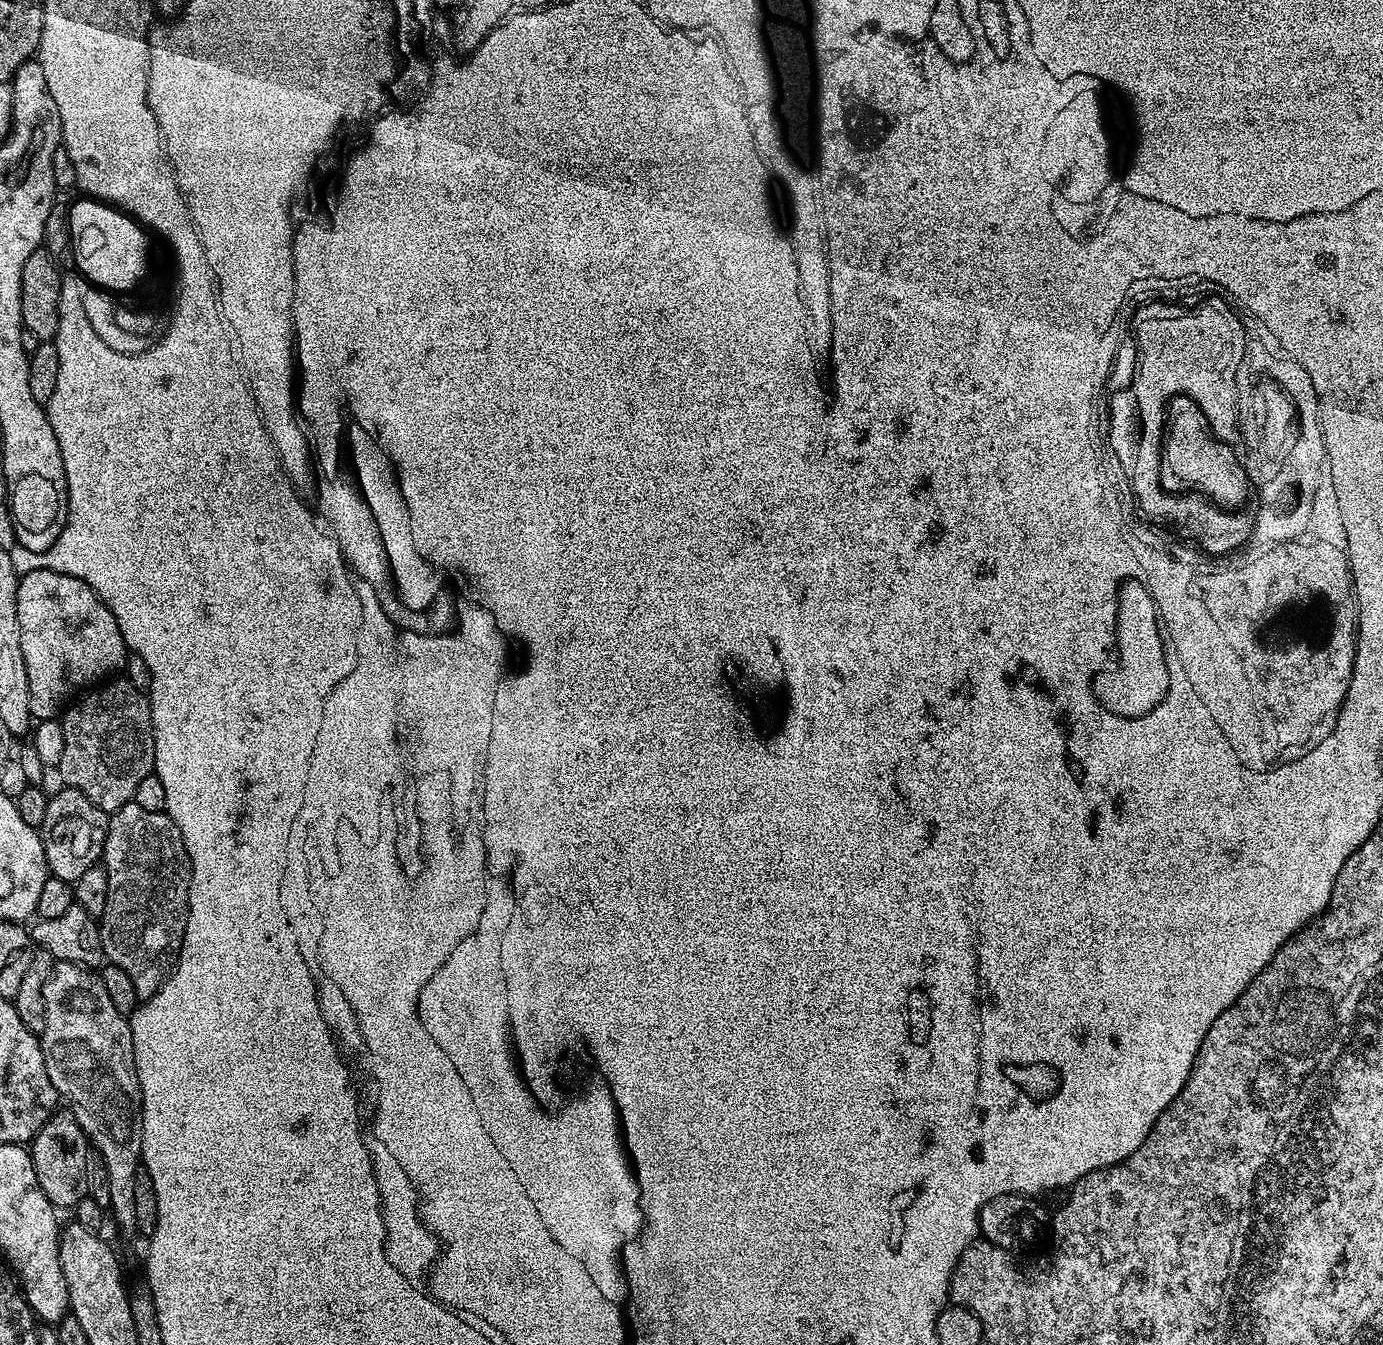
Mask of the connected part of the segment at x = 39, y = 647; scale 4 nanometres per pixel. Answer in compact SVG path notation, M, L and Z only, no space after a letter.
M32 568L21 575L18 630L22 630L22 658L26 658L30 710L36 722L57 719L78 688L103 681L107 672L126 660L122 630L98 594L86 582L49 568Z

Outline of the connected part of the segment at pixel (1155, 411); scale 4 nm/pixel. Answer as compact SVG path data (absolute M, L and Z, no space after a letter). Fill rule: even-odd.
M1208 304L1208 305L1207 305L1207 306L1205 306L1205 308L1200 308L1200 312L1188 312L1188 316L1180 316L1180 315L1179 315L1179 314L1177 314L1177 313L1176 313L1176 308L1148 308L1148 312L1156 312L1156 316L1160 316L1160 320L1148 320L1148 316L1144 316L1144 320L1140 320L1140 321L1138 321L1138 322L1137 322L1137 323L1136 323L1136 327L1135 327L1135 329L1134 329L1134 331L1135 331L1135 332L1136 332L1136 333L1138 333L1138 335L1140 335L1140 376L1136 376L1136 385L1135 385L1135 386L1134 386L1134 387L1133 387L1133 388L1131 388L1131 390L1122 390L1122 391L1121 391L1121 392L1118 392L1118 393L1115 393L1115 395L1113 395L1113 396L1112 396L1112 397L1111 397L1111 400L1110 400L1110 407L1109 407L1109 409L1108 409L1108 441L1109 441L1109 442L1110 442L1110 446L1111 446L1111 447L1112 447L1112 449L1113 449L1113 450L1114 450L1114 454L1115 454L1115 455L1116 455L1116 457L1117 457L1117 458L1118 458L1118 462L1122 462L1122 470L1126 470L1126 478L1127 478L1127 479L1128 479L1128 481L1129 481L1129 482L1130 482L1130 486L1131 486L1131 487L1132 487L1132 494L1133 494L1133 497L1136 497L1136 498L1138 498L1138 504L1139 504L1139 507L1140 507L1140 508L1141 508L1141 509L1142 509L1142 512L1143 512L1143 515L1144 515L1144 512L1145 512L1145 514L1146 514L1146 515L1148 515L1148 516L1149 516L1149 518L1148 518L1148 517L1147 517L1147 519L1148 519L1148 520L1149 520L1149 521L1152 521L1152 520L1161 520L1161 522L1162 522L1162 523L1164 523L1164 524L1173 524L1173 526L1174 526L1174 527L1176 527L1176 528L1181 528L1181 530L1182 530L1182 531L1184 531L1184 532L1185 532L1185 534L1186 534L1186 535L1188 535L1188 536L1193 536L1193 538L1192 538L1192 537L1188 537L1188 538L1191 538L1191 539L1192 539L1192 540L1193 540L1193 541L1194 541L1194 544L1195 544L1195 547L1196 547L1196 548L1197 548L1197 549L1199 549L1199 551L1201 551L1201 552L1203 552L1203 553L1205 553L1205 554L1207 554L1207 555L1208 555L1208 556L1209 556L1209 557L1212 557L1212 558L1215 558L1215 557L1218 557L1218 556L1226 556L1226 555L1229 555L1229 554L1231 554L1231 553L1233 553L1233 552L1239 552L1239 551L1240 551L1240 549L1241 549L1241 548L1243 548L1243 547L1244 547L1244 545L1245 545L1245 543L1246 543L1246 541L1247 541L1247 540L1248 540L1248 539L1249 539L1249 536L1250 536L1250 520L1249 520L1249 517L1248 517L1248 520L1247 520L1247 518L1246 518L1246 517L1244 517L1244 516L1243 516L1243 515L1244 515L1244 514L1245 514L1245 513L1244 513L1244 512L1243 512L1243 511L1240 511L1240 510L1229 510L1229 509L1226 509L1226 508L1222 508L1222 507L1220 507L1220 505L1218 505L1218 504L1214 504L1214 503L1212 503L1212 501L1211 501L1211 500L1209 500L1209 499L1207 499L1207 498L1201 498L1201 497L1200 497L1200 496L1199 496L1199 495L1196 495L1196 494L1173 494L1173 493L1170 493L1170 492L1165 492L1165 491L1164 491L1164 487L1163 487L1163 486L1162 486L1162 485L1160 485L1160 450L1161 450L1161 447L1162 447L1162 433L1163 433L1163 432L1164 432L1164 431L1165 431L1165 428L1166 428L1166 409L1167 409L1167 406L1168 406L1168 402L1169 402L1169 400L1173 400L1173 399L1174 399L1174 397L1175 397L1175 396L1189 396L1189 397L1190 397L1190 398L1194 398L1194 402L1198 402L1198 406L1199 406L1199 407L1200 407L1200 409L1201 409L1201 410L1202 410L1202 414L1206 414L1206 418L1207 418L1207 419L1208 419L1208 427L1209 427L1209 428L1211 428L1211 429L1212 429L1212 431L1213 431L1213 432L1215 432L1215 433L1217 433L1217 434L1224 434L1224 431L1226 431L1226 430L1228 430L1228 431L1229 431L1229 430L1232 430L1232 429L1235 429L1235 428L1236 428L1236 427L1237 427L1237 425L1236 425L1236 423L1235 423L1235 422L1234 422L1234 421L1233 421L1233 420L1232 420L1232 416L1236 416L1236 392L1232 392L1232 372L1237 372L1237 370L1239 370L1239 368L1240 368L1240 363L1241 363L1241 362L1242 362L1242 346L1241 346L1241 345L1240 345L1240 324L1235 324L1235 323L1234 323L1234 322L1227 322L1227 321L1228 321L1228 320L1229 320L1229 318L1231 318L1231 316L1232 316L1232 312L1228 312L1228 308L1224 308L1224 304ZM1164 316L1172 316L1172 320L1164 320ZM1226 322L1227 322L1227 324L1226 324ZM1225 324L1226 324L1226 330L1227 330L1227 331L1228 331L1228 360L1223 360L1223 358L1222 358L1222 357L1220 357L1220 327L1222 327L1222 326L1223 326L1223 327L1225 327Z

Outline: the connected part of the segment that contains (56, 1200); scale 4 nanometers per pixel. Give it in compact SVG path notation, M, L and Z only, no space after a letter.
M67 1110L53 1112L48 1121L40 1127L39 1134L30 1142L30 1151L34 1162L34 1174L38 1174L38 1186L42 1186L42 1194L46 1194L46 1198L51 1202L53 1208L57 1210L63 1210L63 1208L75 1209L76 1204L89 1195L88 1152L90 1156L90 1145L88 1137L78 1126L72 1112Z

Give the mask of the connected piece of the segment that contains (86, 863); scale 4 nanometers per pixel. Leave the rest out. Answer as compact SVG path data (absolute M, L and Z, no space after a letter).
M64 786L61 789L61 792L53 791L48 797L42 839L49 873L60 880L74 882L82 878L86 870L97 867L103 857L110 816L94 806L94 802L90 802L90 798L77 788Z

